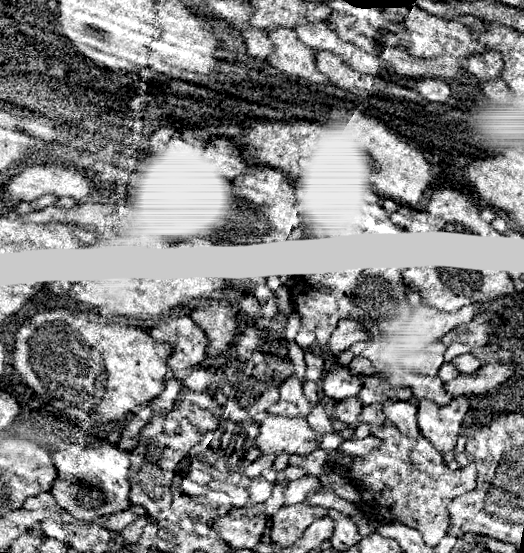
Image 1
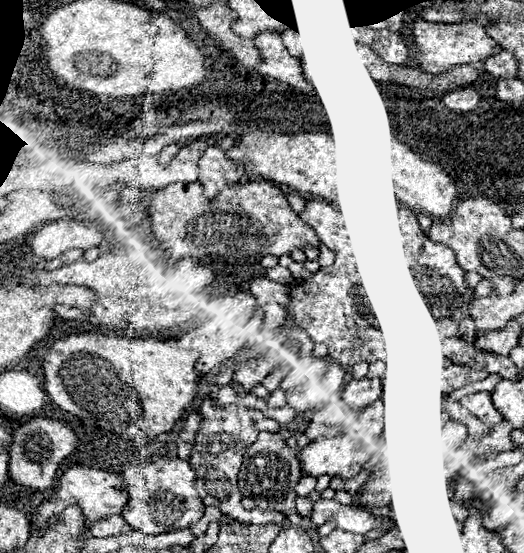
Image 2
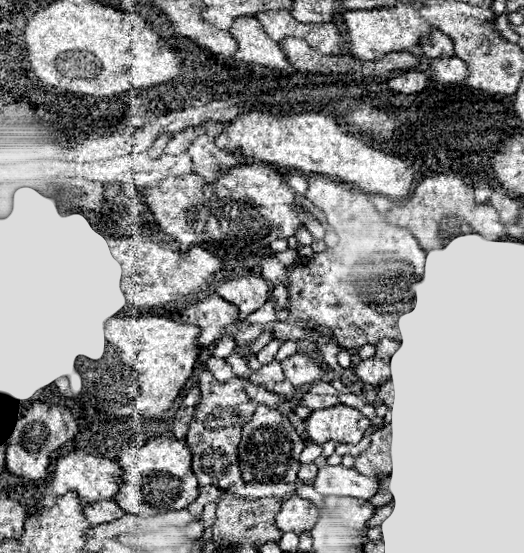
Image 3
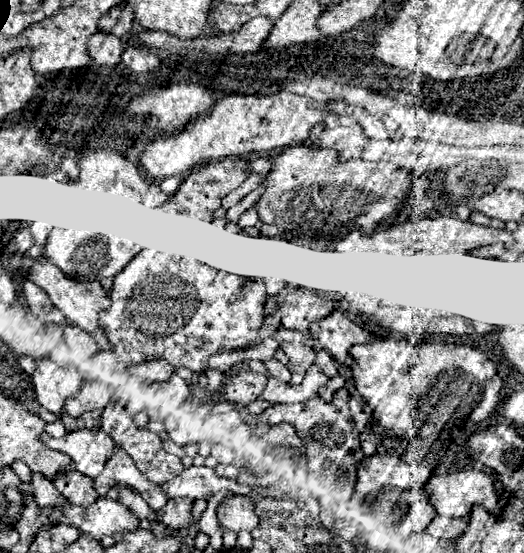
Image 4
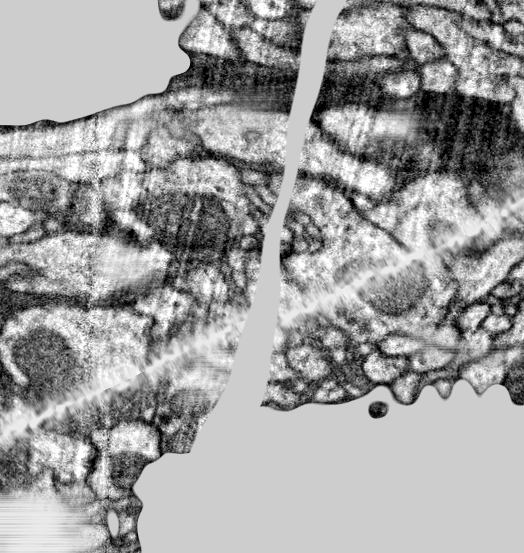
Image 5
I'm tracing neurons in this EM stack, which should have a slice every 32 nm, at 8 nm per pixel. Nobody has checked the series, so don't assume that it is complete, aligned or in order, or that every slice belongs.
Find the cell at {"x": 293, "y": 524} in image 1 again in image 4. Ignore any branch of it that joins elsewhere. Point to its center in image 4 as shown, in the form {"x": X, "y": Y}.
{"x": 177, "y": 514}

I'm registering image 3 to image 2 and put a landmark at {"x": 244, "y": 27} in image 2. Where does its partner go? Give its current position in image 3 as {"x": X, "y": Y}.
{"x": 220, "y": 18}

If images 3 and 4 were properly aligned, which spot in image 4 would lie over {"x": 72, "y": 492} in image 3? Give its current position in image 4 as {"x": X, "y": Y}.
{"x": 477, "y": 509}

